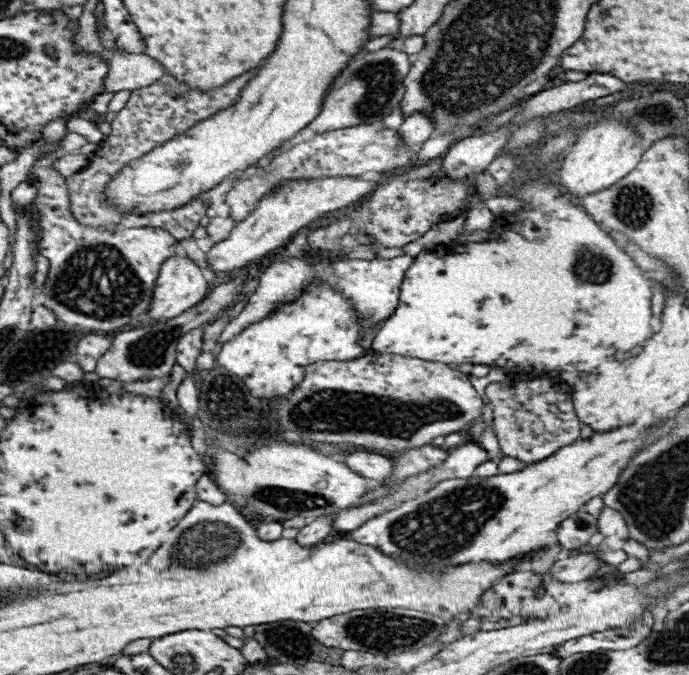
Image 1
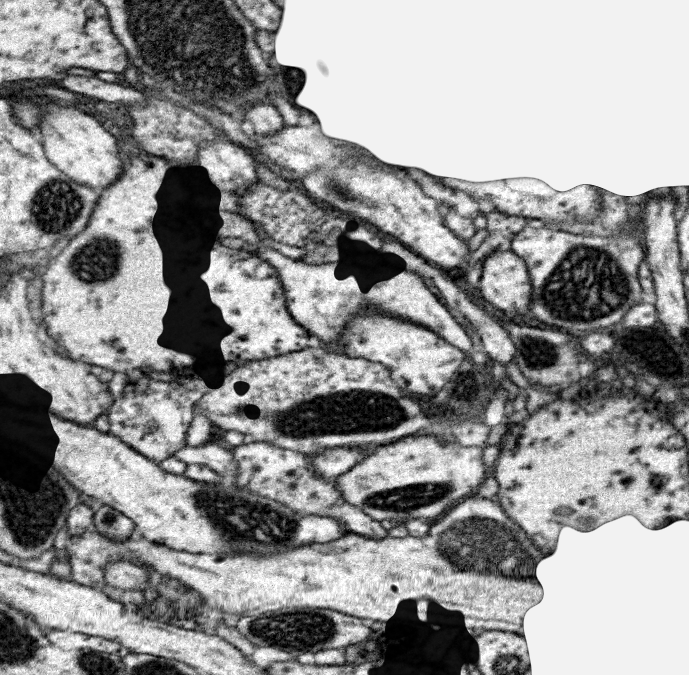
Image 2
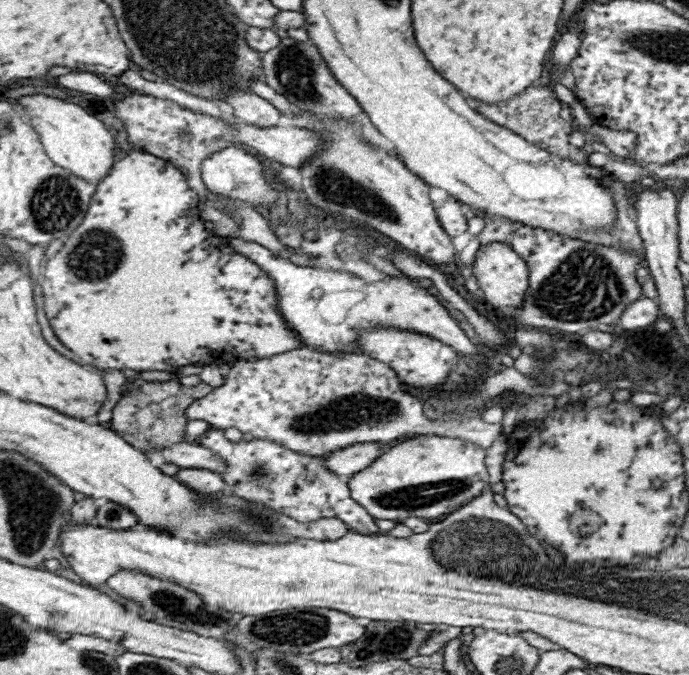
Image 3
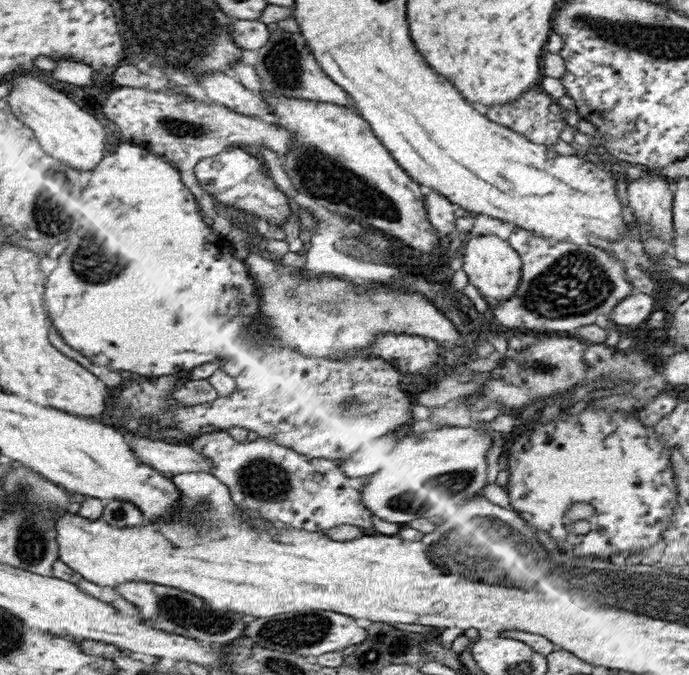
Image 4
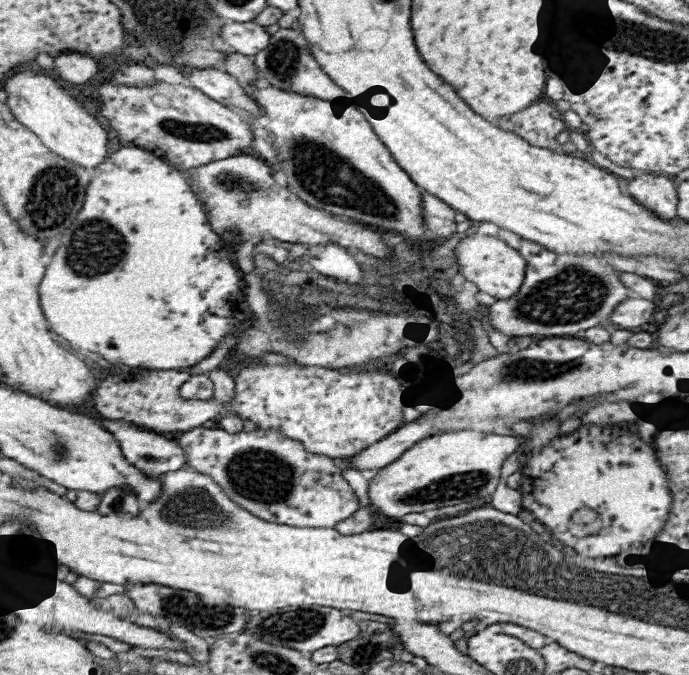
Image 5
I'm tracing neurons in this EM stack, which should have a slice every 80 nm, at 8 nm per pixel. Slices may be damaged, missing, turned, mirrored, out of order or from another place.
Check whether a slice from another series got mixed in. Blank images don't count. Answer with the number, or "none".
none

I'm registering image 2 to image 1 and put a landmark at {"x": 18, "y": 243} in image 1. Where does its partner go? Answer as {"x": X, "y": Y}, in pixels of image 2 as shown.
{"x": 670, "y": 243}

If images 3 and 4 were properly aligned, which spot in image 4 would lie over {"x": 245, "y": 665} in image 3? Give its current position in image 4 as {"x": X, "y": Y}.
{"x": 250, "y": 669}

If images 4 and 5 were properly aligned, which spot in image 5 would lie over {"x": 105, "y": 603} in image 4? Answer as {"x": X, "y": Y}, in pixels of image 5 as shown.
{"x": 100, "y": 599}

